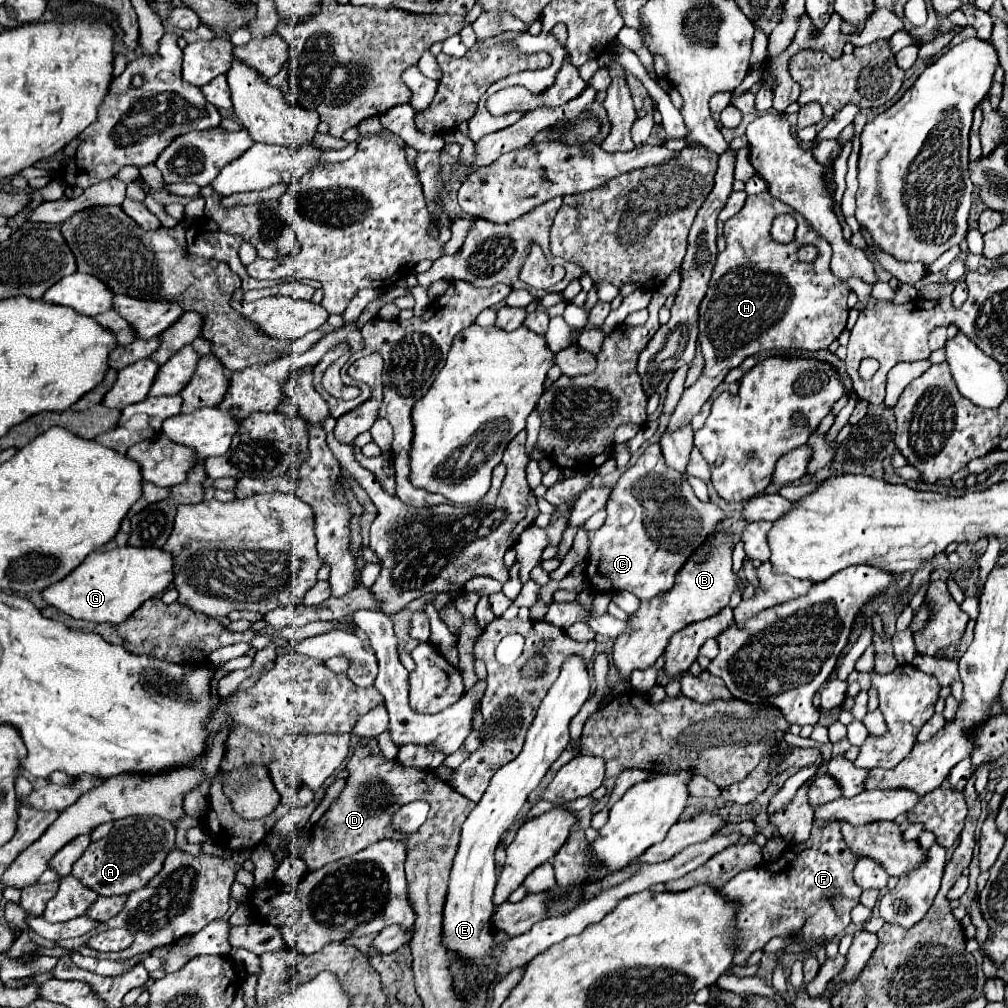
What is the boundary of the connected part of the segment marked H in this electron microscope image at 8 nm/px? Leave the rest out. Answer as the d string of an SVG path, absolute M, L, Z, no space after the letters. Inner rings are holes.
M769 191L747 195L745 207L725 223L725 239L727 239L727 249L717 255L709 291L699 309L699 343L701 343L703 357L705 357L703 375L697 379L695 385L685 389L681 401L677 403L675 413L669 419L667 431L689 425L691 419L701 411L703 403L709 399L713 389L725 379L729 369L737 367L745 357L757 355L769 349L809 349L809 351L827 349L841 335L847 323L849 289L829 269L831 245L823 237L815 235L809 221L801 213L797 213L789 205L783 205L779 199L771 197ZM781 213L789 213L797 221L795 239L791 243L777 243L771 237L771 223ZM805 243L813 243L819 249L817 261L803 263L797 259L797 249Z

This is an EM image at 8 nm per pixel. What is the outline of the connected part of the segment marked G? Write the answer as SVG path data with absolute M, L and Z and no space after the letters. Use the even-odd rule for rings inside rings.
M117 547L111 551L93 551L71 575L59 585L43 591L43 599L73 619L87 619L95 623L121 623L147 599L165 593L175 579L173 557L165 549L155 547Z

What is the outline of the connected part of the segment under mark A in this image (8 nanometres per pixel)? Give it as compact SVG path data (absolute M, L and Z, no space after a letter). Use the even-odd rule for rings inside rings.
M155 815L117 819L111 833L91 843L73 865L73 875L99 895L129 895L141 889L163 867L165 857L175 849L175 825Z

